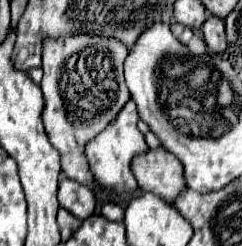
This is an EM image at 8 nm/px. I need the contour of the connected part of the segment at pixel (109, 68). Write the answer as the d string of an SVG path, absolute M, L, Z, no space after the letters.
M74 34L42 40L42 122L48 140L62 156L62 172L70 180L76 180L78 184L88 186L94 192L98 192L100 186L90 172L84 146L110 122L114 122L118 112L130 100L130 92L124 82L124 60L126 46L120 40L108 36Z

